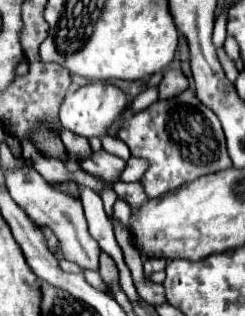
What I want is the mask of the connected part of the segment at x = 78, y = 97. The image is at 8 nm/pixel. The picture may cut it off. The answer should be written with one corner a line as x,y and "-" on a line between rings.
93,82
93,84
87,84
87,86
81,86
79,90
75,92
69,92
61,104
61,110
59,110
59,118
61,118
61,126
65,130
71,130
79,136
85,136
85,138
101,138
109,132
109,128
113,126
113,122
123,114
123,110
127,108
129,104
129,98
127,94
113,86
113,84
103,84
103,82

